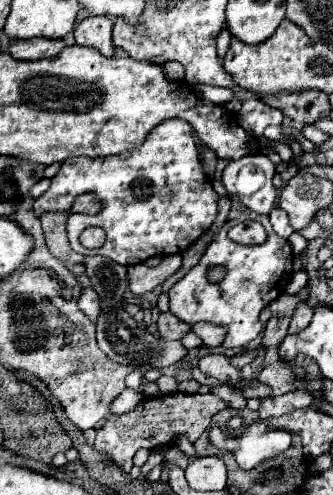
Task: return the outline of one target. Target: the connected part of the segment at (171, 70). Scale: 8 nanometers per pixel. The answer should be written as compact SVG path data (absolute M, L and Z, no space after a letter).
M170 61L170 63L164 63L162 65L164 67L164 75L170 79L174 79L174 81L184 81L184 67L180 65L180 63L176 63L176 61Z

